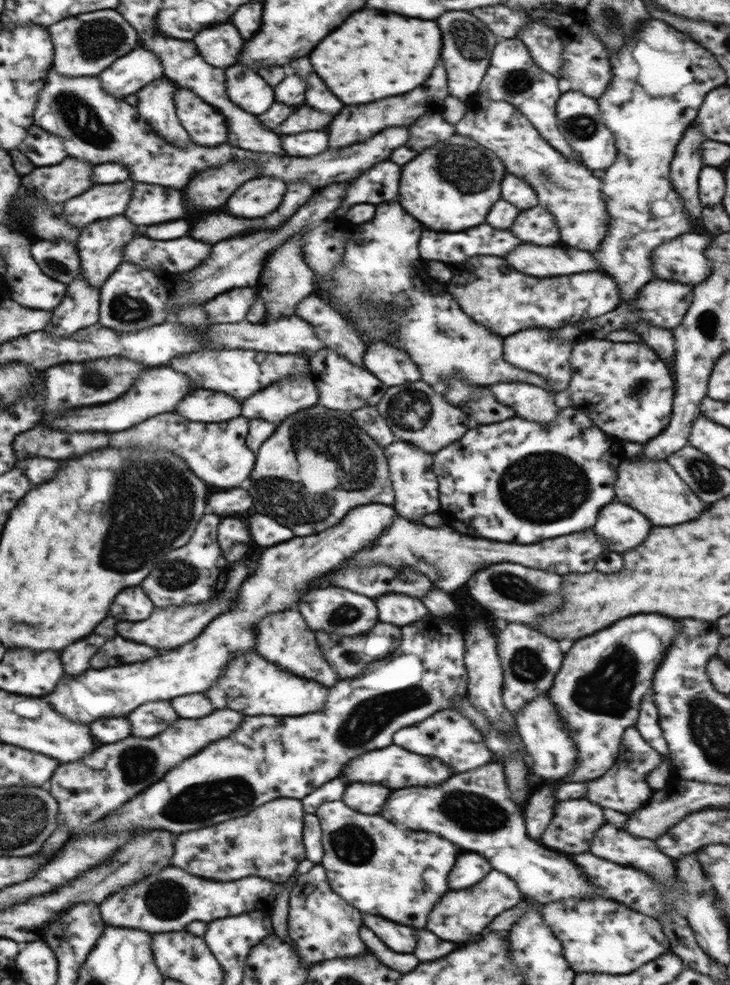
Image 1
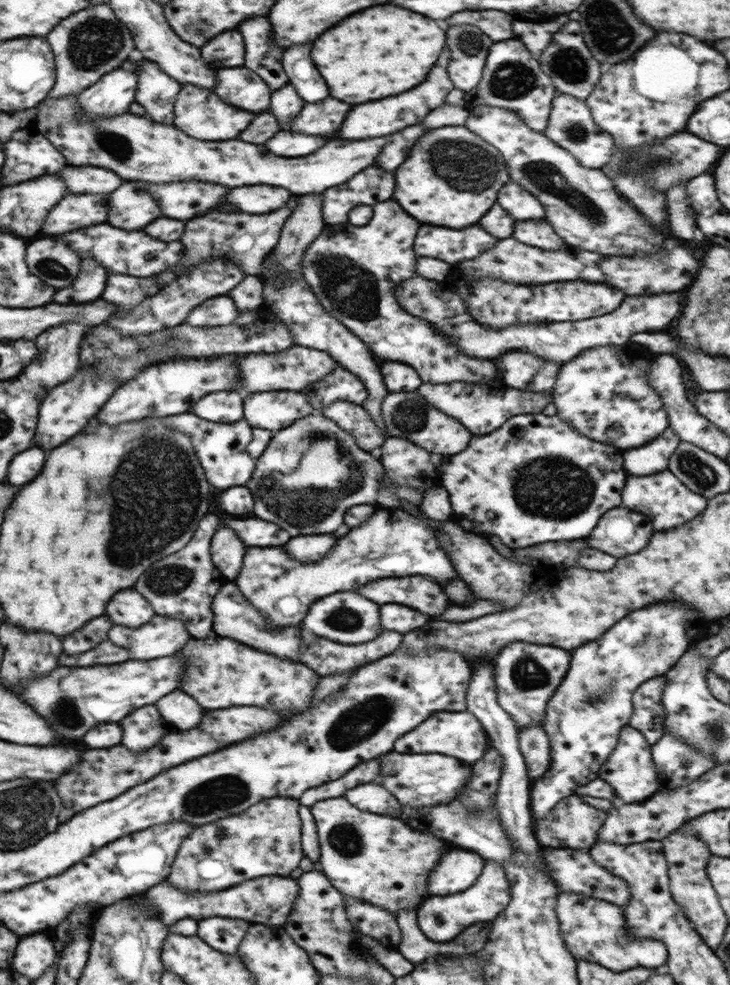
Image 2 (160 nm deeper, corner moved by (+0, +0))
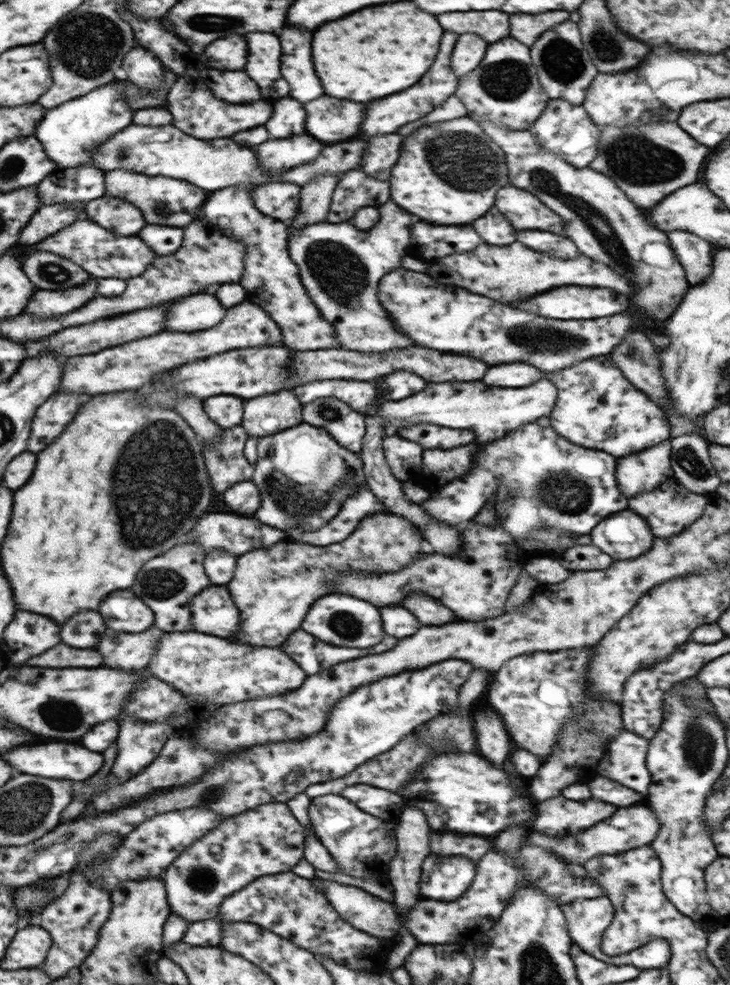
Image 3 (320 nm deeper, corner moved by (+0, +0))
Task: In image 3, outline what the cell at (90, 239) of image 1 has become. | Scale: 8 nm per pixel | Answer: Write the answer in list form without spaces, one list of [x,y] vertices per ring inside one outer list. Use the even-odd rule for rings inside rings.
[[[91,276],[90,282],[82,286],[75,286],[66,292],[36,289],[32,294],[26,310],[26,314],[33,314],[38,318],[58,318],[72,310],[84,306],[88,301],[97,296],[98,278]]]

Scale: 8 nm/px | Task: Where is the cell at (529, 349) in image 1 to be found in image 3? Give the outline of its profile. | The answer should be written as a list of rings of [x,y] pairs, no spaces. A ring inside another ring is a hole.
[[[503,363],[492,366],[486,376],[486,386],[500,386],[500,388],[522,388],[537,383],[546,373],[538,370],[534,365],[526,363]]]

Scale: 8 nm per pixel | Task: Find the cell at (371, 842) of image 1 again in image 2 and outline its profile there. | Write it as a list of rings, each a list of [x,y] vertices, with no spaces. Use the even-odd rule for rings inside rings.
[[[344,798],[319,800],[316,804],[311,806],[311,813],[313,814],[317,826],[317,835],[319,836],[319,845],[321,848],[321,857],[318,862],[318,867],[328,877],[332,886],[338,889],[338,892],[341,892],[344,896],[348,895],[349,897],[385,908],[394,916],[397,916],[397,912],[402,909],[409,910],[410,907],[414,907],[415,910],[417,910],[418,906],[420,906],[420,904],[430,896],[427,891],[430,870],[438,864],[438,860],[442,858],[442,854],[446,854],[446,852],[448,852],[448,848],[446,848],[446,846],[450,846],[450,844],[442,842],[442,840],[438,840],[438,838],[434,838],[434,836],[430,836],[430,833],[428,832],[426,832],[426,834],[422,834],[422,832],[414,832],[414,830],[412,830],[412,828],[408,828],[404,822],[400,822],[400,820],[396,820],[396,818],[392,818],[392,816],[378,815],[360,810],[359,808],[352,806],[352,804],[348,804]]]

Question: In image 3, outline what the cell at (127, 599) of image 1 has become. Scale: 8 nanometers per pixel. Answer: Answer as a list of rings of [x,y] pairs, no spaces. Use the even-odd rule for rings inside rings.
[[[112,592],[102,600],[100,614],[106,620],[106,626],[112,630],[124,632],[144,632],[154,624],[154,614],[150,608],[134,596],[134,592]]]

